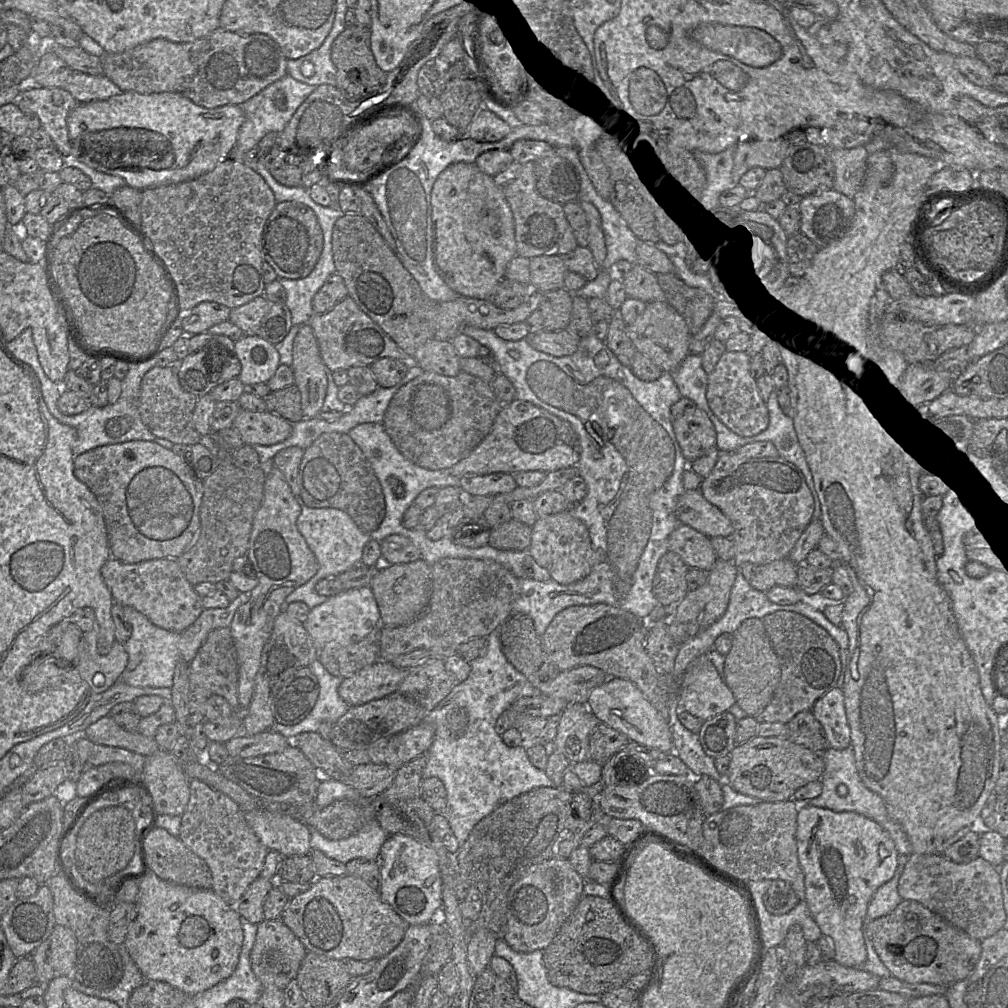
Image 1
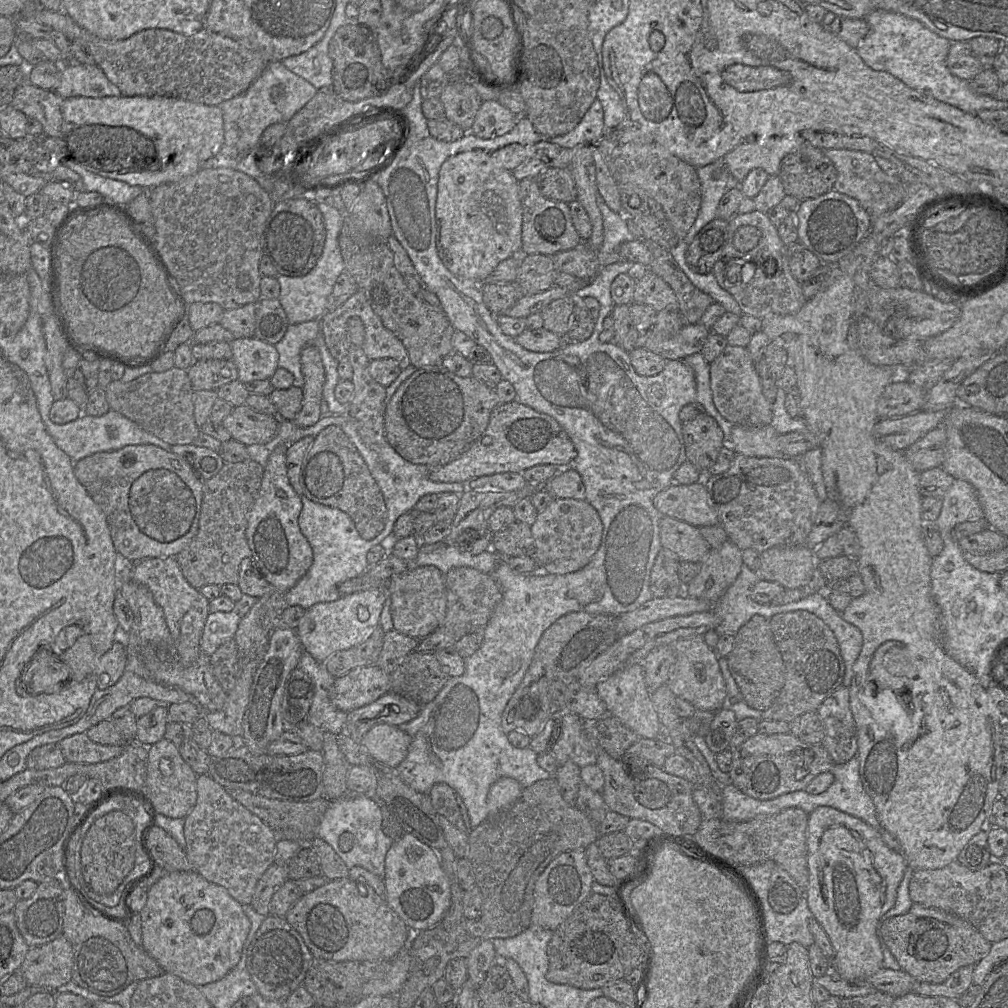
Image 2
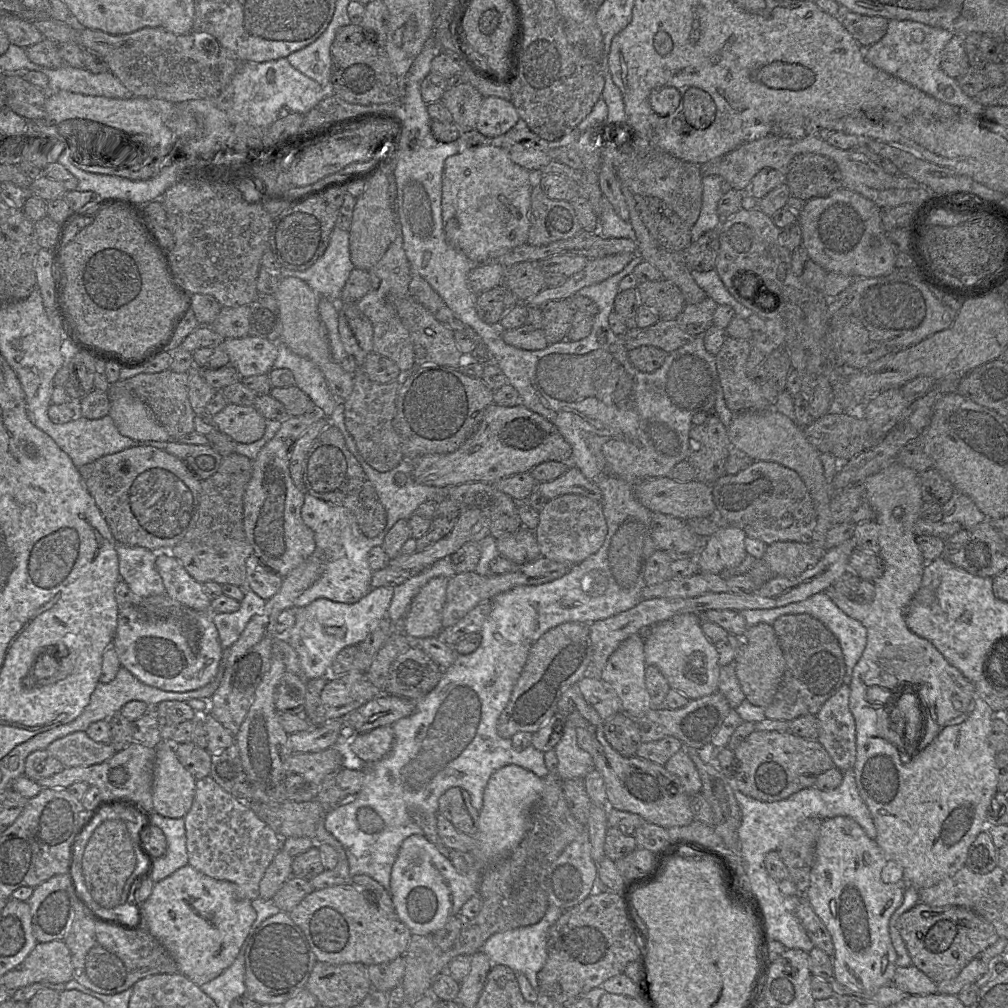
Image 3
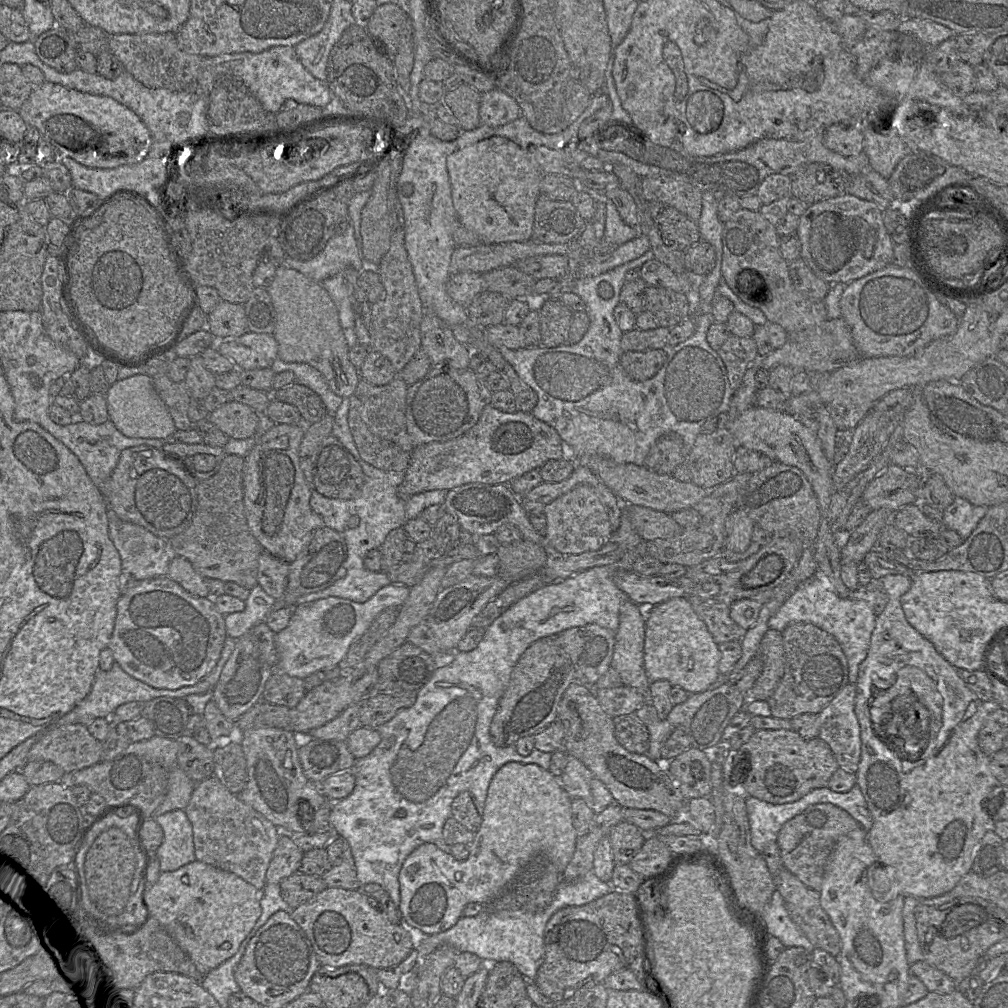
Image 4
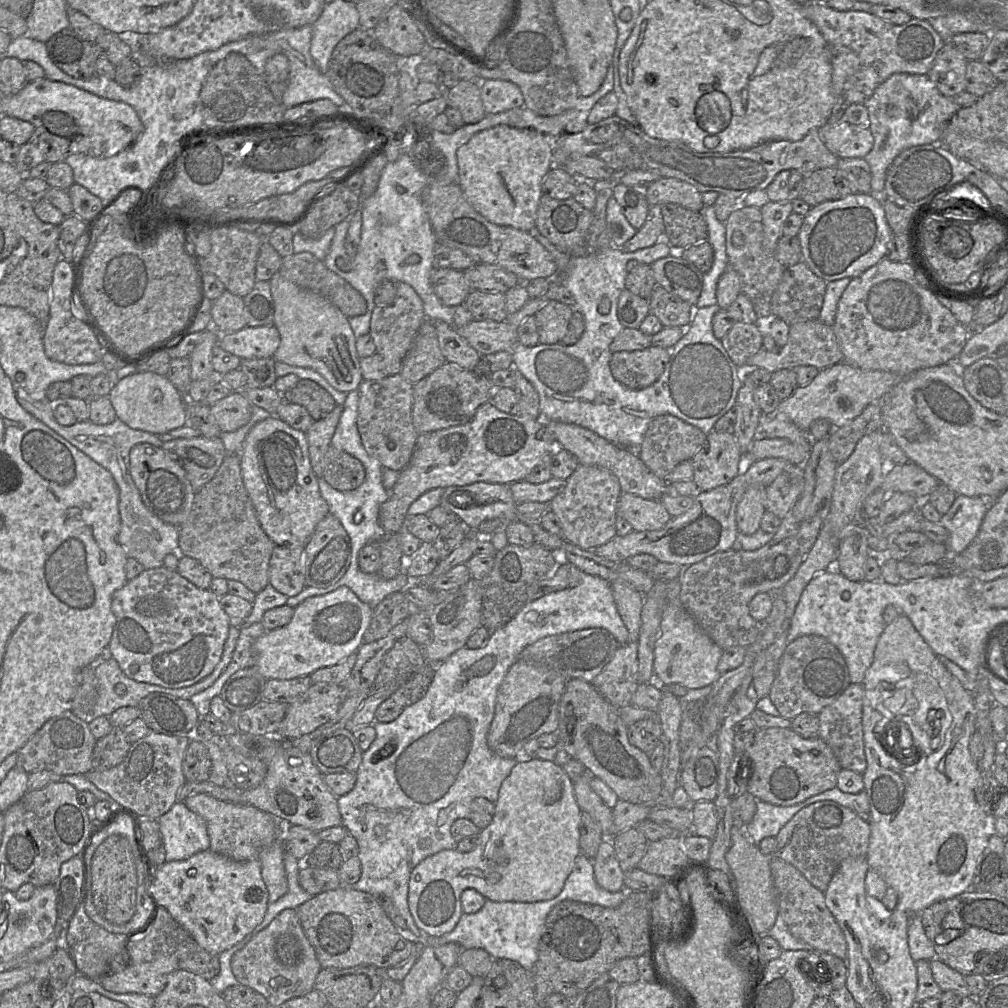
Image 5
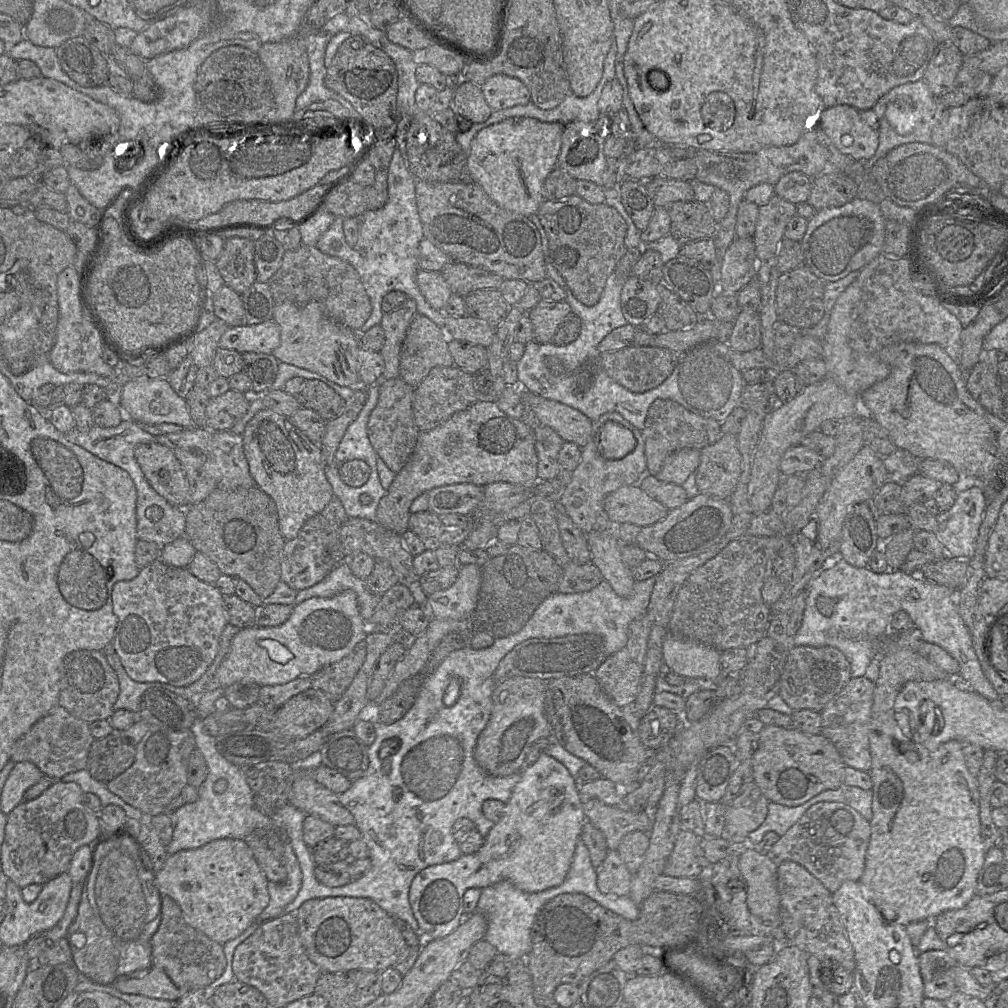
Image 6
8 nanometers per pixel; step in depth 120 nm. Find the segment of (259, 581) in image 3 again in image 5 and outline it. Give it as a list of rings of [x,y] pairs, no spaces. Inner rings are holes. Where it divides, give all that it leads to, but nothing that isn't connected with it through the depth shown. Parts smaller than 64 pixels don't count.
[[[304,545],[275,546],[269,561],[269,584],[288,598],[304,588],[301,555]]]

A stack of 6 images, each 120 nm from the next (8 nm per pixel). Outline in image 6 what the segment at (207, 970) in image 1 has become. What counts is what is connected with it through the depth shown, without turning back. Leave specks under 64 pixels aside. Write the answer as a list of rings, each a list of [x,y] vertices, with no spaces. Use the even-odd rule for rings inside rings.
[[[218,839],[196,849],[168,855],[157,874],[157,884],[163,895],[179,905],[187,923],[222,945],[241,935],[253,924],[270,900],[267,877],[245,840],[239,839]]]

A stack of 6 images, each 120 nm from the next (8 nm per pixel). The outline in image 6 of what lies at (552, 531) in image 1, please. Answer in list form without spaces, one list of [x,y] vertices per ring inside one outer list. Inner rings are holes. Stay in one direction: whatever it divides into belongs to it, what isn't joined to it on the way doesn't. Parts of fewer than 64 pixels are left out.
[[[618,412],[602,415],[597,421],[593,421],[592,440],[582,447],[581,458],[576,469],[571,474],[569,482],[559,491],[559,501],[564,507],[566,514],[573,523],[585,534],[591,532],[608,532],[613,530],[613,524],[604,509],[604,500],[607,495],[620,487],[638,485],[640,480],[647,474],[645,456],[645,441],[642,430],[635,428]],[[606,421],[616,422],[629,429],[636,438],[635,449],[619,460],[607,460],[603,458],[598,449],[598,434],[601,426]]]

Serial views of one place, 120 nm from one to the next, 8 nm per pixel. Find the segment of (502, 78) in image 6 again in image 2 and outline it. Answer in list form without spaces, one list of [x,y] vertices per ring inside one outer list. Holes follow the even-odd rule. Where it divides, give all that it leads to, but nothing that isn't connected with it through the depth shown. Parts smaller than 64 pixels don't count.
[[[498,100],[484,101],[476,115],[471,133],[482,139],[493,139],[509,133],[517,116]]]

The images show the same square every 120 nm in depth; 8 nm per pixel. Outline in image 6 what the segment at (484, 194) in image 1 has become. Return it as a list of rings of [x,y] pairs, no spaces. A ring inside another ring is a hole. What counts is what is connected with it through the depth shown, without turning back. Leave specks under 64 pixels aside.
[[[514,117],[480,130],[473,138],[467,160],[471,182],[479,185],[500,207],[524,216],[537,214],[544,201],[543,186],[558,163],[562,135],[566,125],[542,122],[535,118]]]

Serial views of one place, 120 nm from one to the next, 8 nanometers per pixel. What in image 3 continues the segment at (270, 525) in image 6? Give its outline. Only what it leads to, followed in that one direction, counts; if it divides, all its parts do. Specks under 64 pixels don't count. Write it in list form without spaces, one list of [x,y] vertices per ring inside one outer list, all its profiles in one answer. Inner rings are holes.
[[[236,453],[222,458],[216,473],[201,481],[198,517],[194,527],[172,547],[174,556],[197,582],[208,581],[246,588],[246,560],[254,552],[244,531],[244,494],[253,461]]]

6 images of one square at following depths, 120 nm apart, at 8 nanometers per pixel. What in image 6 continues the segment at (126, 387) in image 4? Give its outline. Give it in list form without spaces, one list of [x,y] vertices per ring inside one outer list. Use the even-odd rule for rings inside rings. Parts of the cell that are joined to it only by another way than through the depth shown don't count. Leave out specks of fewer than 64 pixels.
[[[141,376],[121,386],[118,403],[124,414],[136,423],[162,424],[170,423],[184,428],[195,427],[189,413],[188,405],[171,387],[167,378],[150,378]]]

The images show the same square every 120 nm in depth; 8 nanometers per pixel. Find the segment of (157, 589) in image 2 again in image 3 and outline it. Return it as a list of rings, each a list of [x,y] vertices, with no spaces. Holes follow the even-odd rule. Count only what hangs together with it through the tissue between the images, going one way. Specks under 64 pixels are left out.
[[[170,553],[157,554],[155,567],[165,586],[165,594],[197,611],[211,611],[211,600],[202,584],[193,579]]]

